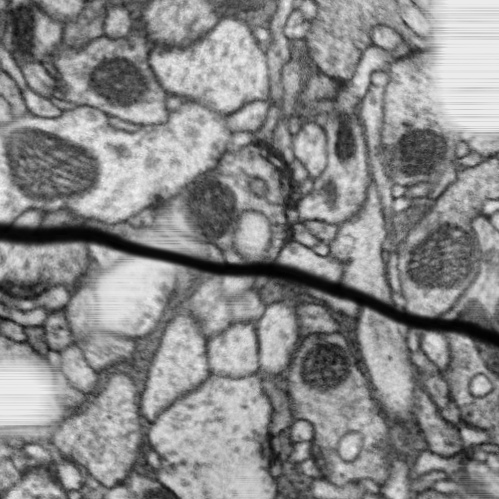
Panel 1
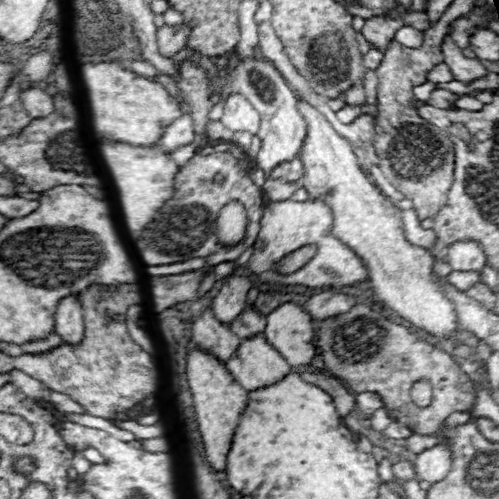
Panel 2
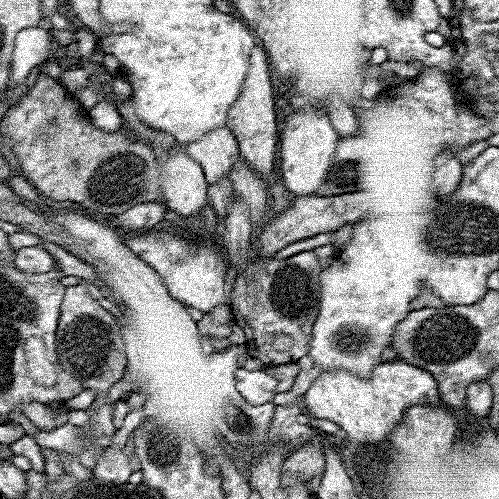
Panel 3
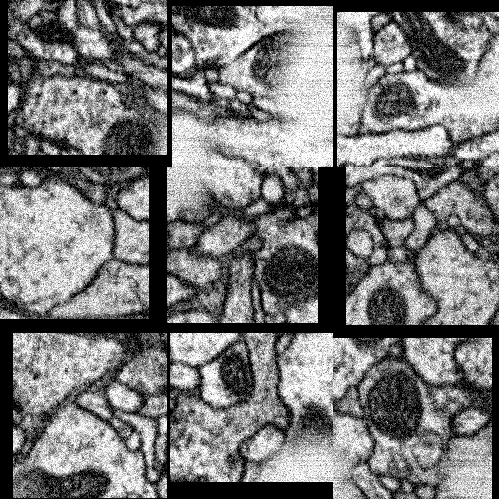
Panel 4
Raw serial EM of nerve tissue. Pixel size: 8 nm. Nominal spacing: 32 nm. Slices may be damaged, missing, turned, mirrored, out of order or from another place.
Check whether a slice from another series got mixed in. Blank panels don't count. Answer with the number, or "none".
none

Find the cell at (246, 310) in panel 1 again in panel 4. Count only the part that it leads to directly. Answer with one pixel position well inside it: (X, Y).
(183, 235)

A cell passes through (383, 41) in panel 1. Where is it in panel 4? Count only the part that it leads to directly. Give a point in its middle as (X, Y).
(498, 162)

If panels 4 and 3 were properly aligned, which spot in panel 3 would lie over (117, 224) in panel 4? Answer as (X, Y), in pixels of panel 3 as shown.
(198, 145)

